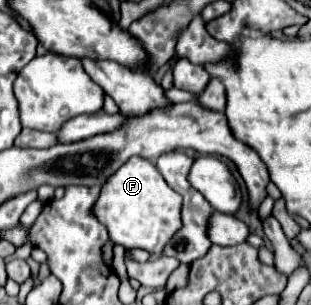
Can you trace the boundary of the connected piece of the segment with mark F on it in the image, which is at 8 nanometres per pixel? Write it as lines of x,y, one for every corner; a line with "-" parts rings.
132,157
130,163
124,163
102,187
102,193
94,205
96,217
106,223
110,239
124,249
144,249
152,255
162,255
162,247
170,243
176,231
182,229
182,219
180,219
180,207
182,207
182,195
178,195
174,189
168,187
168,183
162,179
160,171
156,169
154,163
142,159
142,157

